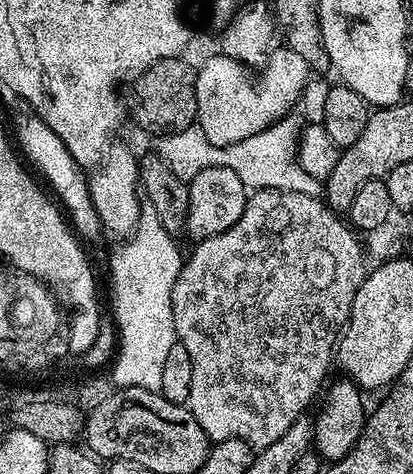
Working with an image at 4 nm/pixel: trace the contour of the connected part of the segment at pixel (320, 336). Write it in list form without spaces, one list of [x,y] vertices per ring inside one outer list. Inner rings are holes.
[[[262,189],[249,195],[242,210],[242,218],[238,218],[238,222],[230,226],[230,230],[222,230],[222,234],[214,234],[199,241],[195,245],[192,257],[189,255],[183,261],[181,273],[178,274],[173,288],[174,330],[178,343],[186,346],[186,354],[190,354],[190,367],[194,369],[190,377],[190,398],[186,407],[192,411],[194,418],[198,418],[198,426],[206,430],[209,441],[241,440],[254,450],[270,446],[278,442],[278,438],[282,438],[282,434],[286,434],[290,426],[294,426],[298,417],[309,411],[307,408],[311,406],[312,399],[318,394],[321,395],[325,387],[324,379],[328,376],[328,367],[333,367],[334,364],[334,353],[340,333],[348,323],[350,306],[354,306],[354,294],[358,294],[358,286],[362,286],[366,275],[364,252],[356,239],[357,233],[333,212],[321,197],[283,192],[282,189]]]

